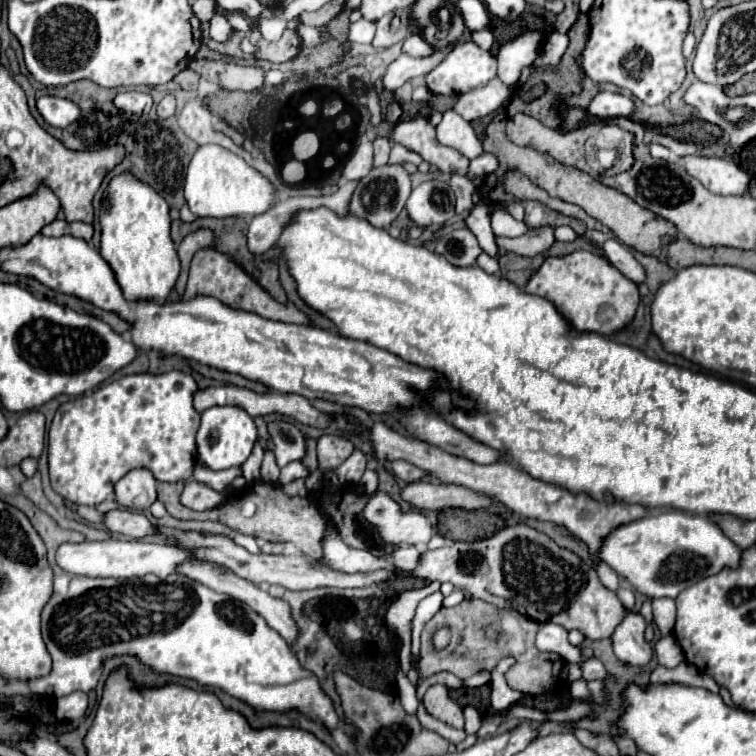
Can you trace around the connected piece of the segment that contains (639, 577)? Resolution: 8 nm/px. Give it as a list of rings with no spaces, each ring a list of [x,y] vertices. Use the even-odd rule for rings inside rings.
[[[681,510],[651,514],[639,522],[617,528],[599,550],[599,558],[621,574],[633,588],[651,598],[677,598],[677,594],[725,568],[739,568],[741,548],[709,518]]]

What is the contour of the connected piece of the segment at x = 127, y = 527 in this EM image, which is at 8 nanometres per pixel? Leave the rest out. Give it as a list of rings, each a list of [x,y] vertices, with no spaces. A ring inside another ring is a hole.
[[[109,510],[103,514],[103,526],[109,532],[125,534],[131,538],[143,538],[157,534],[157,526],[145,518],[145,514],[129,512],[129,510]]]

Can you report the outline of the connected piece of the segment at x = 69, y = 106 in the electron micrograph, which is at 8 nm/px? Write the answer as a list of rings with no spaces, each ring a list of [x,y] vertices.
[[[41,96],[37,100],[37,110],[47,124],[57,128],[69,126],[79,116],[79,106],[75,102],[57,96]]]

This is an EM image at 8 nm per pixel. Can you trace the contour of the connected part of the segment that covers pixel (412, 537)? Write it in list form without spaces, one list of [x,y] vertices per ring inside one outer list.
[[[385,492],[375,494],[367,502],[365,520],[375,526],[383,542],[395,546],[423,544],[433,536],[433,528],[421,512],[401,512],[401,508]]]

